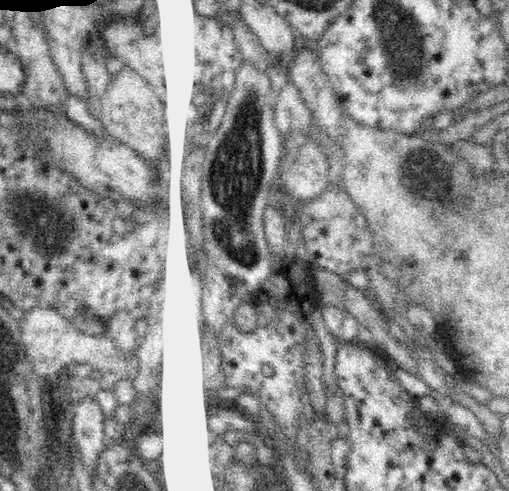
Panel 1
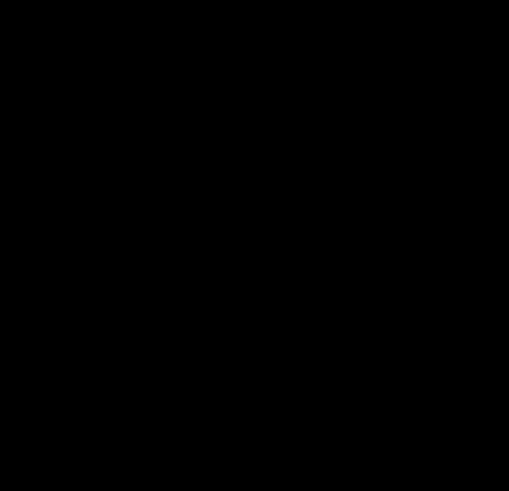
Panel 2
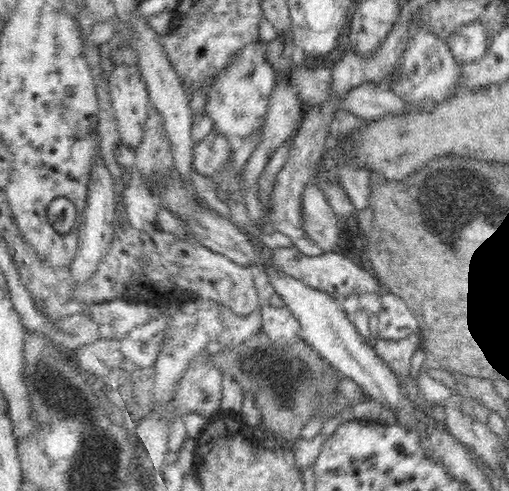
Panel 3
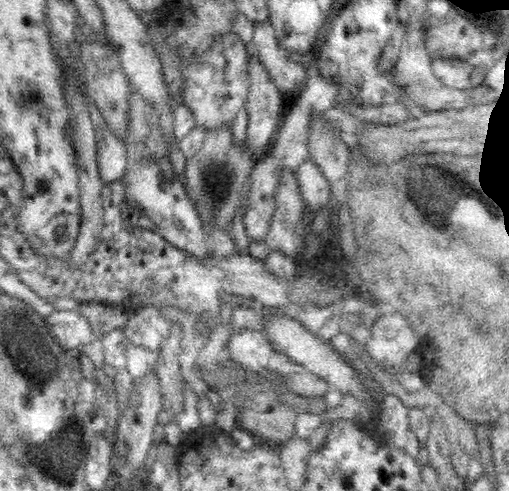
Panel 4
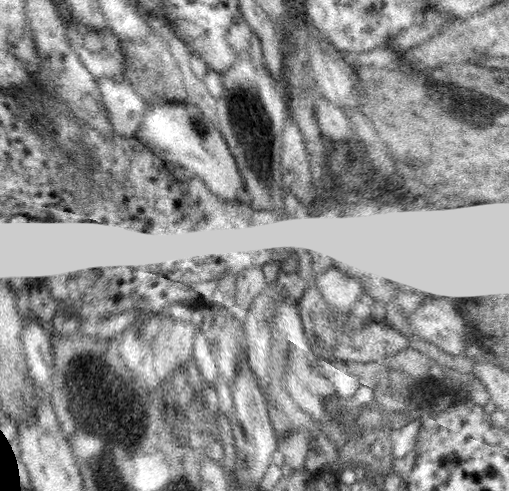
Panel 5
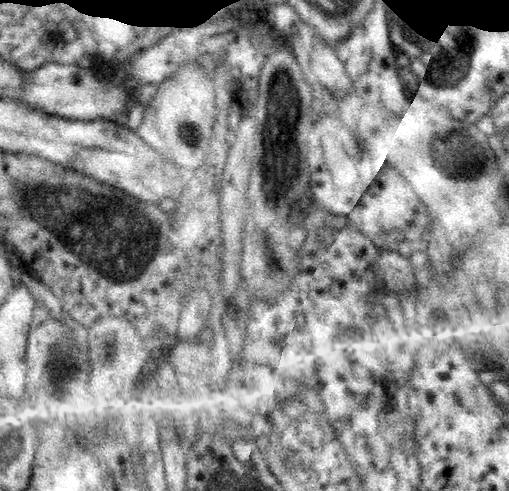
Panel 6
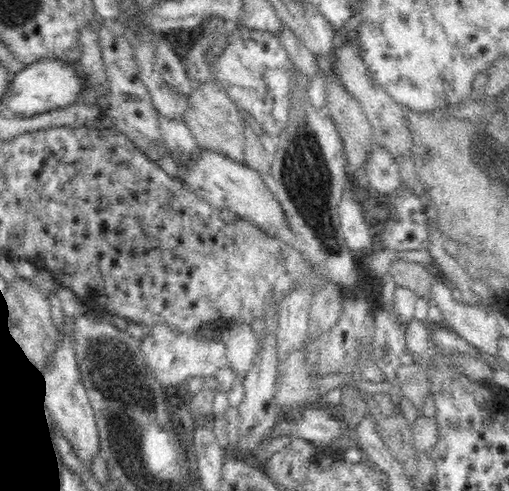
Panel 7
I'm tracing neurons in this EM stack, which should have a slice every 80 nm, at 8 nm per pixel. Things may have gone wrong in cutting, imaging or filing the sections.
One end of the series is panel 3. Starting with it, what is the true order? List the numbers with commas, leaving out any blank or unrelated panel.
3, 4, 5, 7, 1, 6

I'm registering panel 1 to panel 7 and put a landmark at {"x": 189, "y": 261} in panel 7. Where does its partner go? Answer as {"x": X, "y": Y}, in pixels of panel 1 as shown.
{"x": 79, "y": 260}

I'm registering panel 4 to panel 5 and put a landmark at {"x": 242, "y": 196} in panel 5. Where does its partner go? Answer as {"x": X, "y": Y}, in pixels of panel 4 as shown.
{"x": 194, "y": 238}

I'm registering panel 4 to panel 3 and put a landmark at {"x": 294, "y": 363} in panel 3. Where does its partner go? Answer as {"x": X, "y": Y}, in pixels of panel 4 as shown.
{"x": 267, "y": 374}

